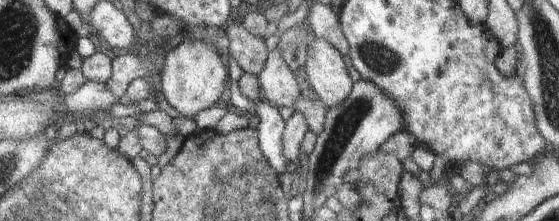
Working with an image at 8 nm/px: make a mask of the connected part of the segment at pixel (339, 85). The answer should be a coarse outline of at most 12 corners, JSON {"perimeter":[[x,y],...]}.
{"perimeter":[[316,36],[307,82],[330,109],[354,83],[339,50]]}

